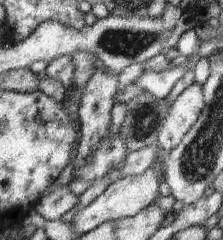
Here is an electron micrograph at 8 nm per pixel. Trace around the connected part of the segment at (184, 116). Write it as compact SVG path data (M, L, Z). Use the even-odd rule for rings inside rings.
M195 82L189 88L186 88L182 94L174 100L174 103L169 106L168 115L162 120L162 125L157 135L158 147L163 149L166 153L173 150L186 135L186 132L194 125L194 122L200 117L201 111L205 106L202 95L201 86Z

